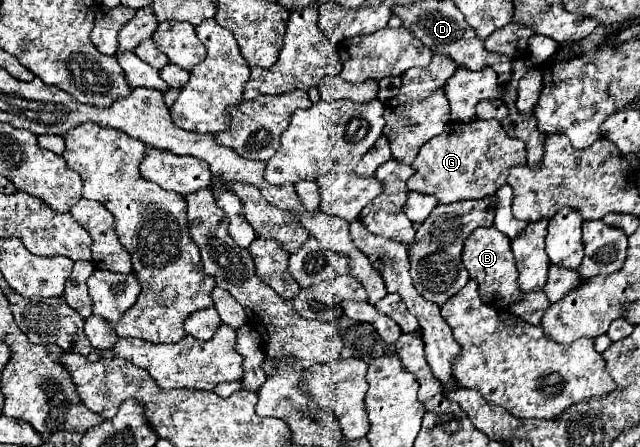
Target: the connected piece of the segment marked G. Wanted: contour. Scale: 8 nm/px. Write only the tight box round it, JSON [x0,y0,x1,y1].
[409,119,527,203]

